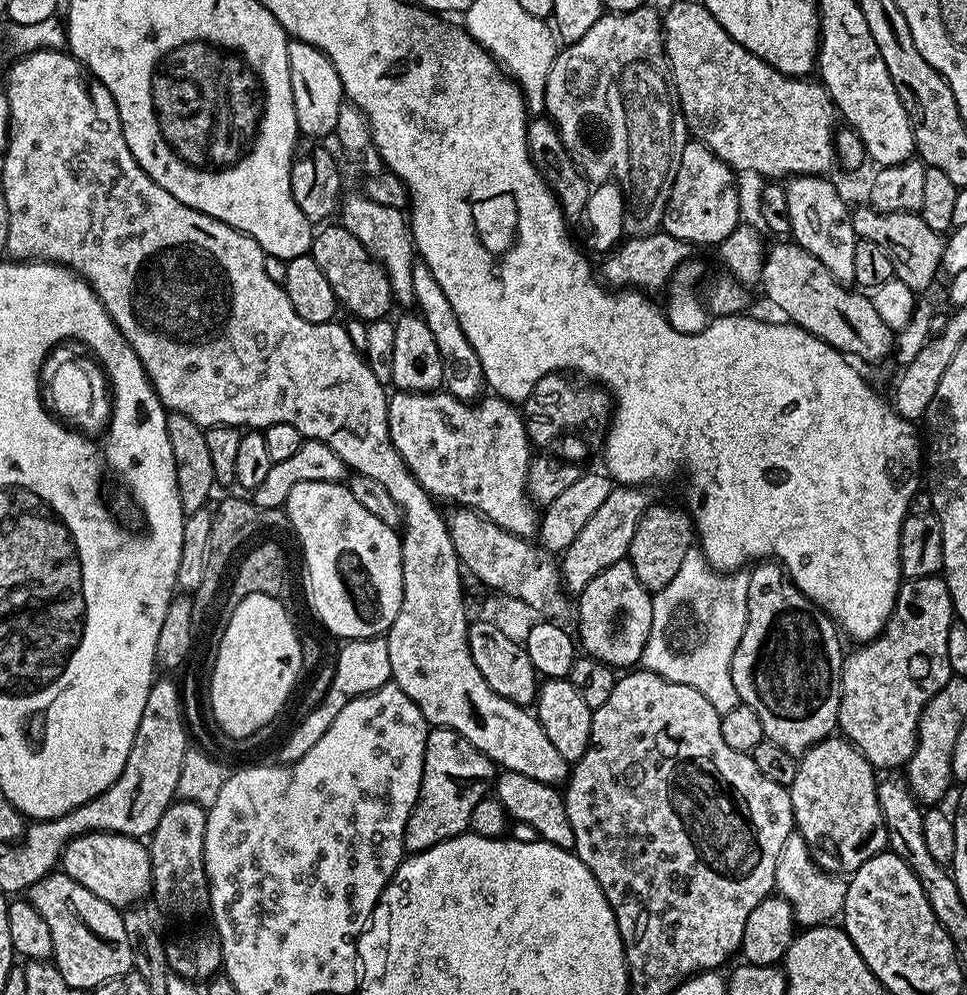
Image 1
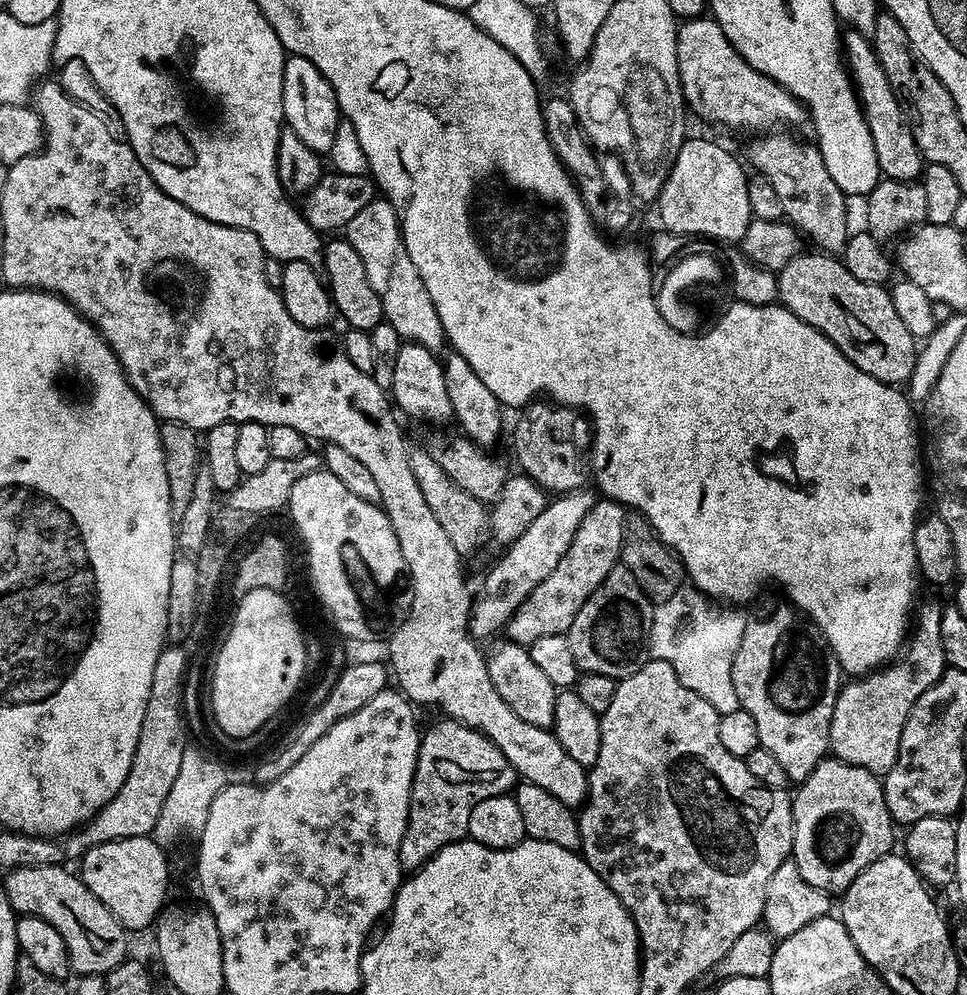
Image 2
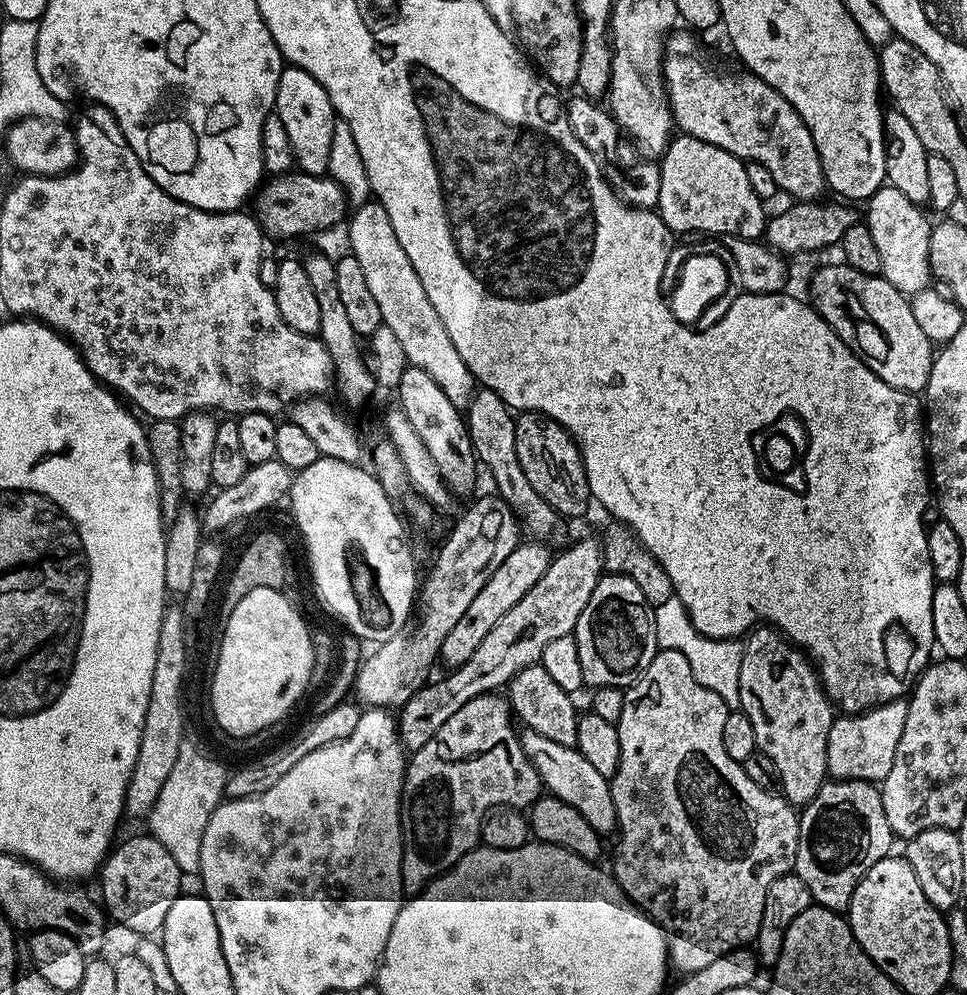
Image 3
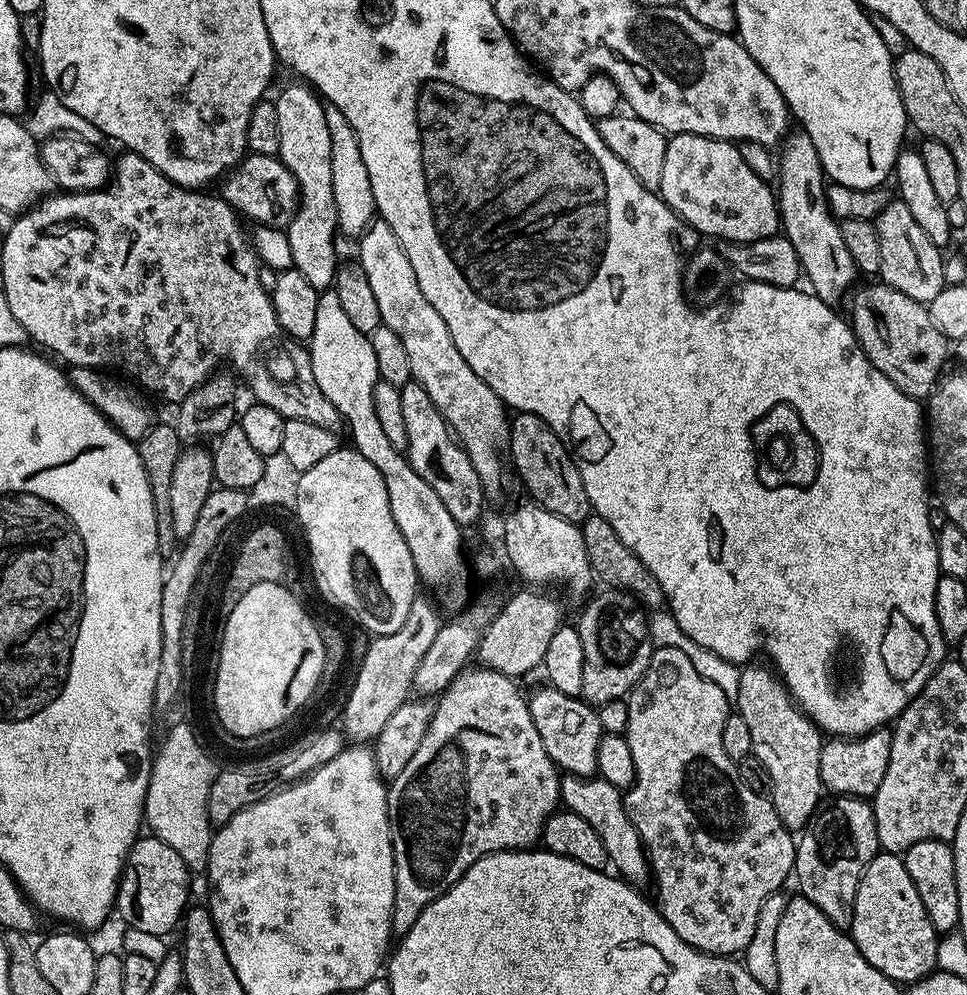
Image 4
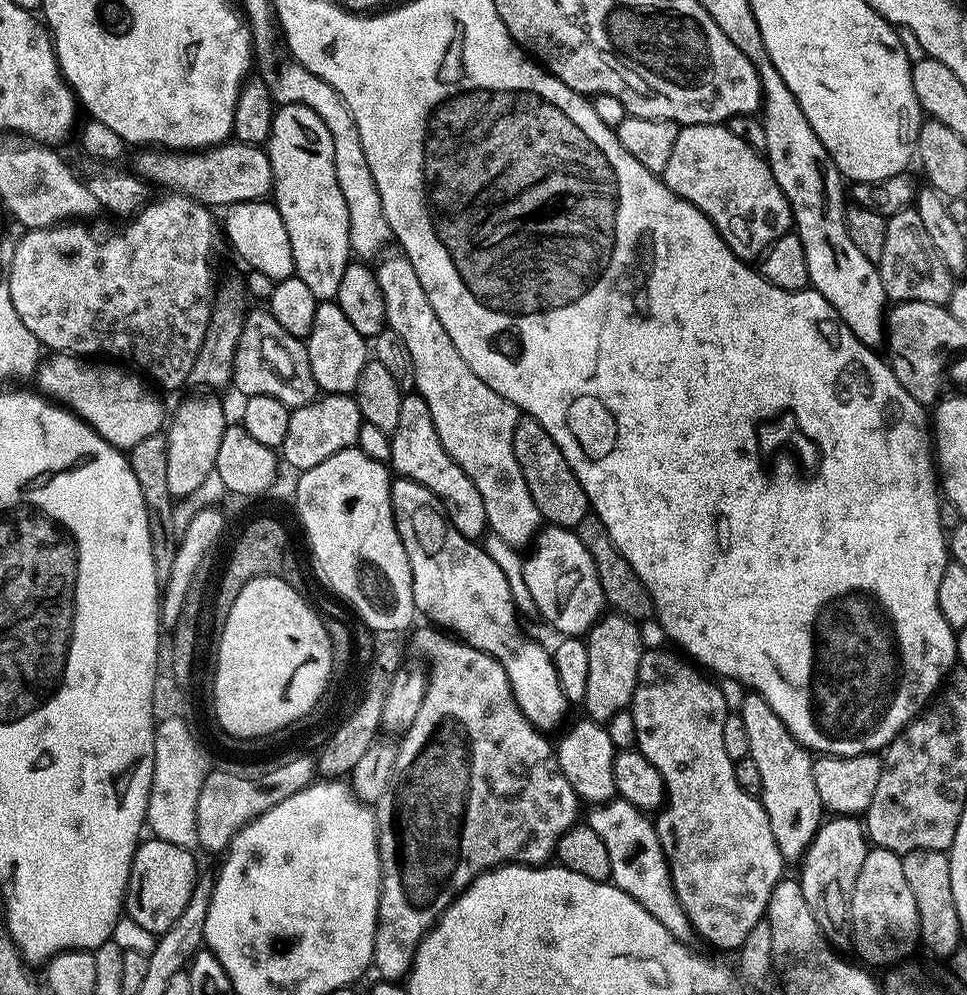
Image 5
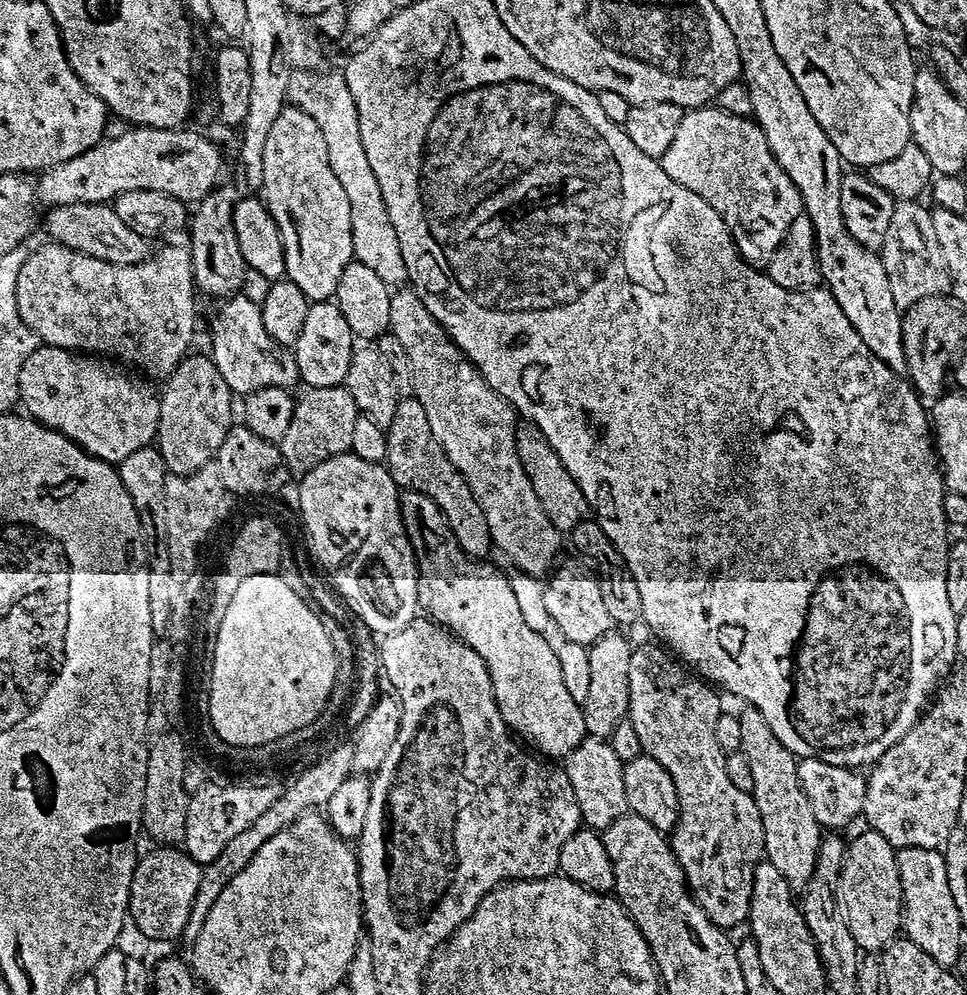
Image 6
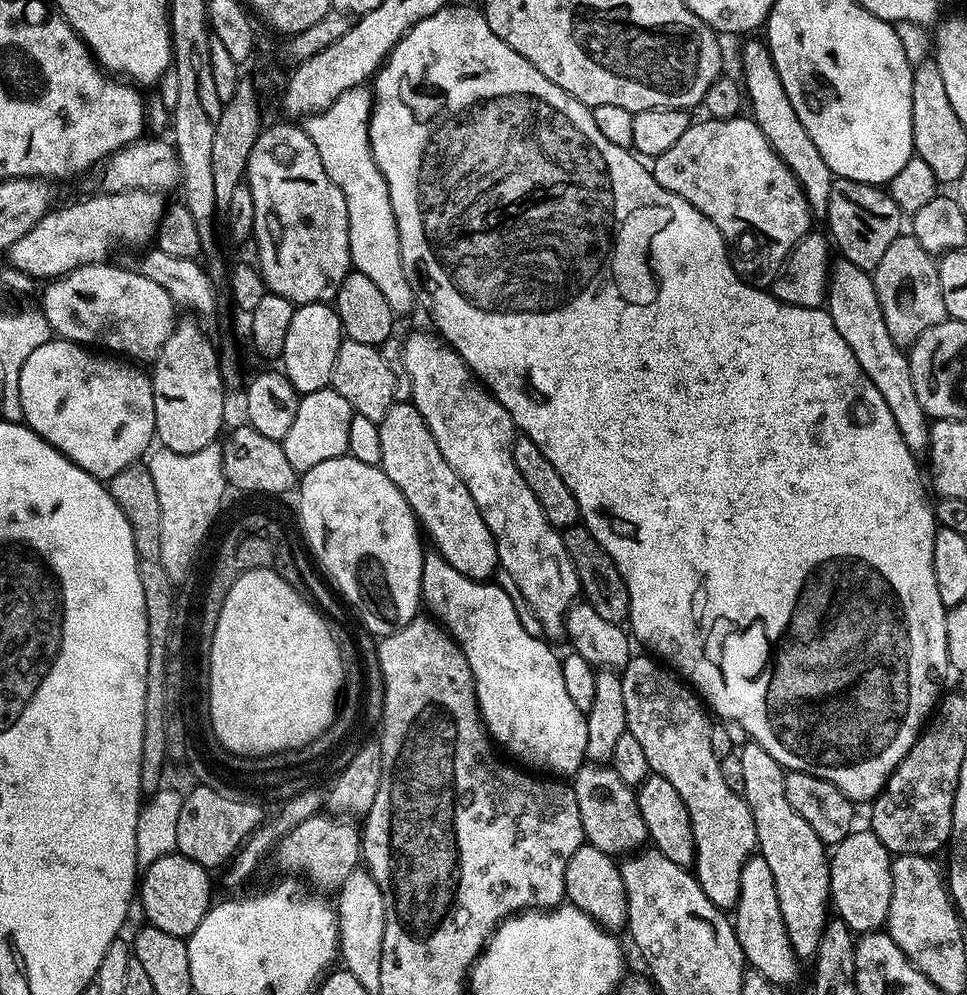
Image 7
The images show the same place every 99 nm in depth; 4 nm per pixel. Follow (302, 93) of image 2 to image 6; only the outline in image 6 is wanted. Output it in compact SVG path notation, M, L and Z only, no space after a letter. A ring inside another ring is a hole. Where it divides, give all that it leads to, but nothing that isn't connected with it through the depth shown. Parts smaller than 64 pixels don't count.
M285 106L270 126L266 136L265 149L262 150L262 201L273 216L280 231L281 244L284 247L284 276L306 294L309 301L328 302L336 295L338 278L342 278L342 270L353 260L352 227L350 226L350 202L346 198L346 190L342 190L342 182L334 178L334 170L330 170L330 162L326 158L326 142L322 142L322 132L310 114L302 109Z

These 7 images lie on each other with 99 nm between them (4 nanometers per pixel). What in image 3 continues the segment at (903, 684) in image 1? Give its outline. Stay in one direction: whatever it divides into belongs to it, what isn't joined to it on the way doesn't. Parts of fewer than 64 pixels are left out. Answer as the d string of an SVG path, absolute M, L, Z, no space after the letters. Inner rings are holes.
M901 698L869 708L866 712L840 714L833 719L826 742L826 766L833 780L866 780L879 785L894 766L894 750L906 726L908 700Z

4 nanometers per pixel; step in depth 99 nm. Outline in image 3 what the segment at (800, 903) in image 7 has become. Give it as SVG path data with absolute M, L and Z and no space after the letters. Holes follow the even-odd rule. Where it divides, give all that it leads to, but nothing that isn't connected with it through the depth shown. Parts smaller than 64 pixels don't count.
M757 626L743 641L742 670L738 673L739 711L750 718L759 751L777 766L779 791L793 806L809 804L826 783L826 742L834 719L834 705L820 682L811 659L783 632Z

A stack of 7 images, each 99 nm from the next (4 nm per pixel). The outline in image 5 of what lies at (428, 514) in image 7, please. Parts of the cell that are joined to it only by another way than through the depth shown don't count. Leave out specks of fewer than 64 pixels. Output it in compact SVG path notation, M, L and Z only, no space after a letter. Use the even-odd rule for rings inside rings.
M419 394L402 395L402 407L398 414L398 426L390 434L390 468L397 477L413 480L426 490L430 490L444 504L450 522L467 540L479 541L480 535L488 528L486 506L482 506L482 494L478 494L478 486L466 478L462 466L446 454L442 442L438 438L438 430L434 430L434 418L430 418L430 406Z

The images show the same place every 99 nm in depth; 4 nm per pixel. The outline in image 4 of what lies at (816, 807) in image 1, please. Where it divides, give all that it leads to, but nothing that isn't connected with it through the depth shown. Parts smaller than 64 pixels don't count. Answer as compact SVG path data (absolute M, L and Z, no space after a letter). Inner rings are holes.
M836 796L833 801L833 804L825 803L809 820L807 828L799 833L794 876L800 879L799 895L814 902L835 928L848 930L852 927L860 879L868 863L881 851L881 846L874 810L867 799Z

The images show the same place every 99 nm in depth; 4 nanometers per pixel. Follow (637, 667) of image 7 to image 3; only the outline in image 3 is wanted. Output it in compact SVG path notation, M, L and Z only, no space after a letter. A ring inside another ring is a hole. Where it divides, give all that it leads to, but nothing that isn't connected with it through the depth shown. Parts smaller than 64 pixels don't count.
M660 648L650 666L646 666L646 670L625 691L622 718L618 718L615 724L618 730L620 761L618 770L610 777L616 815L616 849L612 852L610 875L624 895L664 931L668 943L668 959L671 967L675 971L677 968L680 974L702 970L702 966L710 966L710 962L722 958L722 954L751 945L762 926L762 906L766 906L766 890L770 890L775 880L789 875L796 867L800 837L797 809L789 804L783 795L758 786L746 774L743 763L726 754L726 746L722 746L722 729L729 711L726 702L722 702L722 698L718 698L714 690L706 690L706 686L702 686L702 682L694 678L694 670L690 670L690 662L686 662L683 654L678 654L678 650Z

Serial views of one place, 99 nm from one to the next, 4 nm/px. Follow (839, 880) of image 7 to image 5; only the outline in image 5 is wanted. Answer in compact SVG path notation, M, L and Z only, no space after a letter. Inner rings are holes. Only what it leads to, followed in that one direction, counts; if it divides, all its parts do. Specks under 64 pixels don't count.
M869 847L852 891L852 944L865 965L896 966L907 961L920 940L920 915L914 890L902 871L902 856L885 848Z

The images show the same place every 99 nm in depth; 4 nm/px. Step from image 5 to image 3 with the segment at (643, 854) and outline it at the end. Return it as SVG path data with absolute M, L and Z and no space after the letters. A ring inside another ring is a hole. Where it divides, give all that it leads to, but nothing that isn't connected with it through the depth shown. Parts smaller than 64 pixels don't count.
M520 732L520 744L524 748L526 758L538 770L541 785L551 795L562 798L566 806L574 806L590 826L601 834L612 834L616 830L616 815L614 814L614 798L609 777L598 774L589 760L574 746L562 746L562 742L554 742L550 738L542 738L542 734Z

